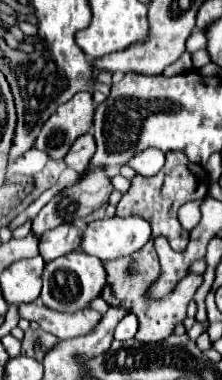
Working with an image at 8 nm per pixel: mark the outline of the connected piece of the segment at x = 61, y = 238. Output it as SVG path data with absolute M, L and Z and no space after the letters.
M74 224L52 228L40 236L40 256L46 262L58 256L64 256L80 246L80 236L82 236L82 230Z

